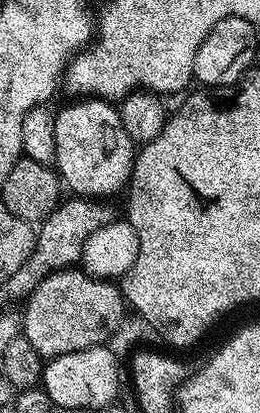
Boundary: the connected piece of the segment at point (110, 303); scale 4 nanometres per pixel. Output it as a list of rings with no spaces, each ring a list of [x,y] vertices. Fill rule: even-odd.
[[[81,268],[47,276],[47,280],[29,295],[24,306],[23,335],[45,360],[106,345],[110,341],[108,338],[120,328],[127,311],[127,303],[112,281],[93,278]]]

